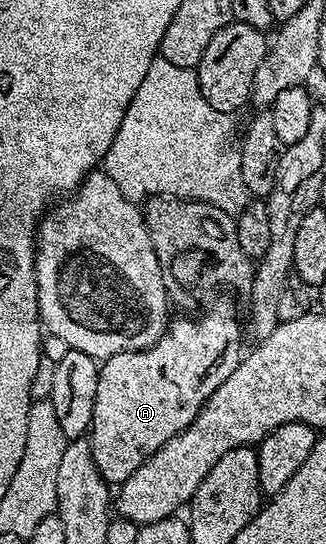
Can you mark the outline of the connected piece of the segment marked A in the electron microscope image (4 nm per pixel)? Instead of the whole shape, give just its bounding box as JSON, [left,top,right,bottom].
[87,309,243,487]

